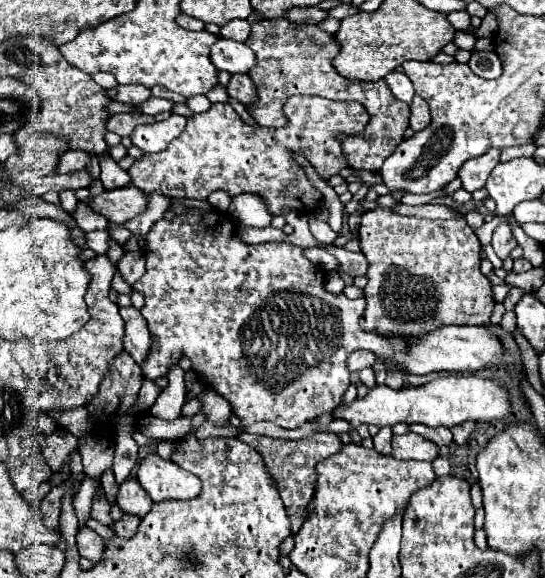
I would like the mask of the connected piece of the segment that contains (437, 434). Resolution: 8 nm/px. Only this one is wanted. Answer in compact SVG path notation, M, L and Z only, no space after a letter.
M415 424L415 426L411 426L411 432L423 436L423 438L429 438L429 440L435 442L437 446L447 446L447 444L453 442L451 430L449 430L449 428L443 428L443 426L431 428L431 426L419 426L419 424Z

